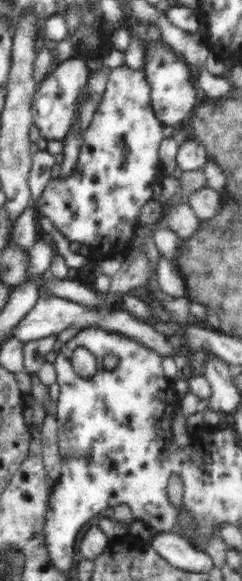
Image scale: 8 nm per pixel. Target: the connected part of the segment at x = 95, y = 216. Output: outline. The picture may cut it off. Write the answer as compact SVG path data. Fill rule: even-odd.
M127 64L118 65L110 69L105 82L105 91L83 136L82 149L70 177L50 180L36 205L37 213L52 221L69 241L72 250L95 260L114 254L126 258L132 253L132 241L138 226L142 225L142 213L146 213L146 205L155 200L154 184L160 179L161 167L159 147L167 136L166 127L155 116L150 103L150 84L146 80L144 66L131 69Z

